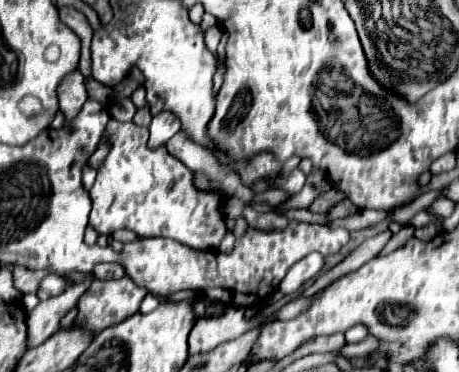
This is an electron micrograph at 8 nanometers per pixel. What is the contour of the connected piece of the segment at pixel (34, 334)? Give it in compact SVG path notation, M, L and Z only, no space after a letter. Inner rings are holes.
M90 282L72 284L64 294L48 298L40 302L32 312L26 314L26 326L28 326L28 348L40 346L44 340L48 340L52 334L60 330L60 318L76 306L78 298L84 294L84 290L90 286Z

